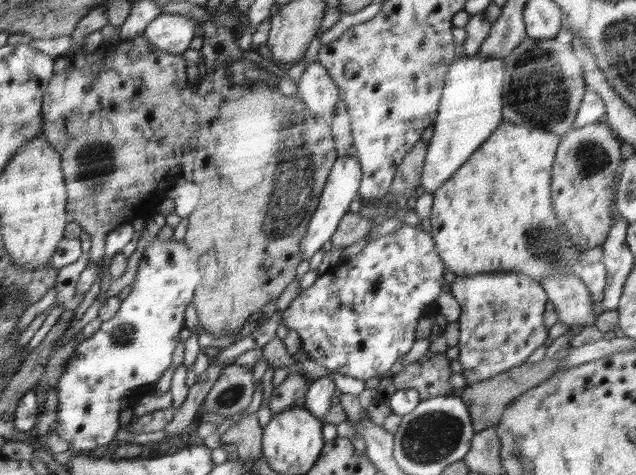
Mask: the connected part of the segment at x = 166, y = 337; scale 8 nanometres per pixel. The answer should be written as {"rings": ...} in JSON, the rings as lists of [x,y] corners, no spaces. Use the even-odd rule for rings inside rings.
{"rings":[[[154,237],[140,257],[132,291],[121,301],[118,311],[110,320],[102,322],[98,330],[89,338],[81,338],[76,351],[64,364],[64,370],[58,378],[55,392],[58,394],[58,419],[53,435],[69,442],[69,448],[75,453],[90,453],[98,446],[106,446],[114,440],[121,427],[120,412],[122,404],[134,395],[143,396],[148,384],[156,382],[172,364],[174,348],[185,329],[185,311],[193,302],[194,290],[200,284],[202,275],[198,270],[198,249],[183,240],[158,239]]]}

